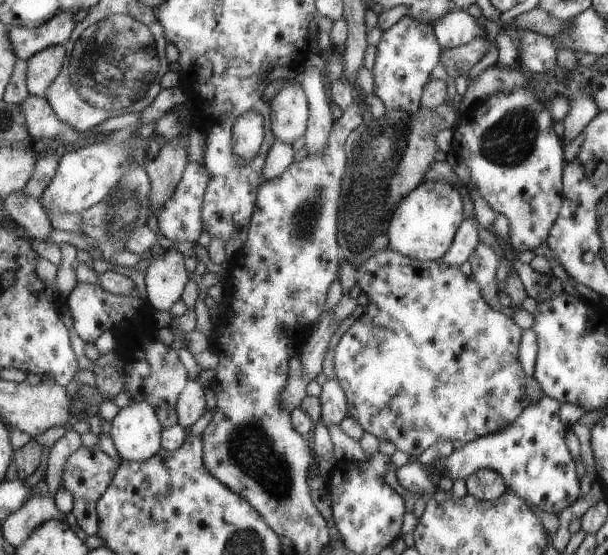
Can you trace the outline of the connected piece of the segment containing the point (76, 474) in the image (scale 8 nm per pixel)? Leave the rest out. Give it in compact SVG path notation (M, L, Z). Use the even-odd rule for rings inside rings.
M82 445L78 446L78 449L73 451L64 462L60 487L65 487L73 497L73 508L69 517L87 536L97 533L97 527L100 524L97 518L96 501L109 487L118 463L119 459L108 457L95 446L86 448Z

